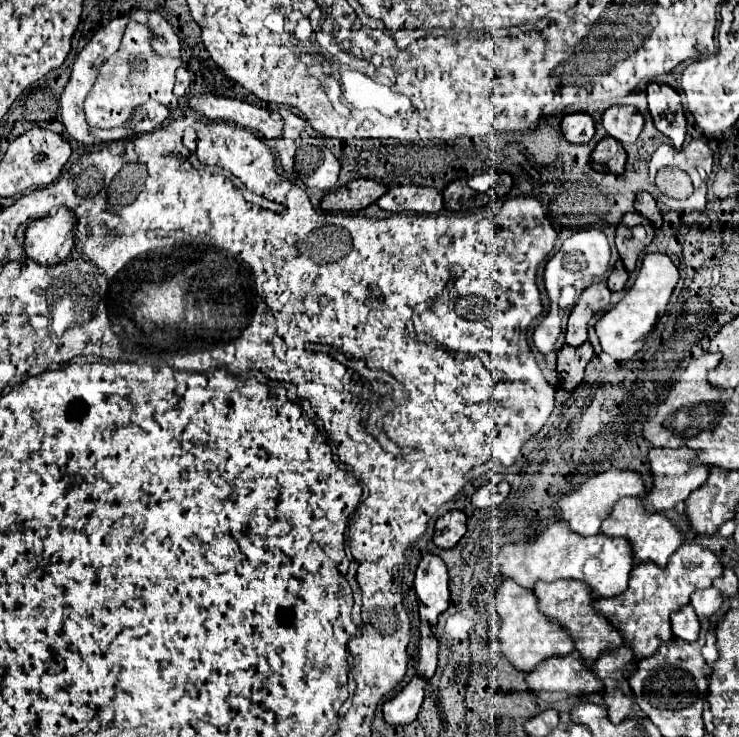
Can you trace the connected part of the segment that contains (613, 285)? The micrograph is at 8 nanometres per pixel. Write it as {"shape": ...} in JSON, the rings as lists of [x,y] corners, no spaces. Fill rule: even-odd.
{"shape":[[[617,260],[617,262],[615,262],[613,272],[611,272],[609,280],[607,280],[607,288],[609,288],[611,292],[619,292],[619,290],[623,290],[625,282],[627,282],[627,270],[625,270],[623,262],[621,262],[621,260]]]}

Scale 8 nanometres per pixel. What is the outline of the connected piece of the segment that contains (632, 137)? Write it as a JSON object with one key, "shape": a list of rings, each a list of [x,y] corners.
{"shape":[[[611,106],[603,114],[603,128],[619,142],[635,142],[643,130],[643,114],[635,106]]]}

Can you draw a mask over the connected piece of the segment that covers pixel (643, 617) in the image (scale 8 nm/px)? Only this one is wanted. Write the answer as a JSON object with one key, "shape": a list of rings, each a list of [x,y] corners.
{"shape":[[[681,544],[677,552],[669,558],[665,568],[653,566],[653,562],[635,566],[631,570],[629,588],[613,598],[601,598],[593,602],[597,614],[611,622],[619,632],[623,632],[623,642],[633,650],[635,660],[649,658],[657,648],[667,642],[673,632],[669,628],[669,614],[689,604],[689,596],[699,588],[709,588],[715,578],[723,574],[723,566],[713,552],[697,544]]]}

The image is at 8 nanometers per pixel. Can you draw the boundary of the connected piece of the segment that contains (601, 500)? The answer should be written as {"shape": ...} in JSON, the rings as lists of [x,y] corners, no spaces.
{"shape":[[[609,470],[609,472],[603,472],[603,474],[597,474],[597,476],[589,478],[577,490],[565,494],[557,502],[557,516],[559,516],[559,520],[567,522],[571,532],[581,534],[581,536],[593,536],[593,534],[599,532],[601,522],[611,514],[613,504],[619,498],[623,498],[623,496],[641,496],[641,494],[645,494],[641,474],[637,474],[633,470]]]}

